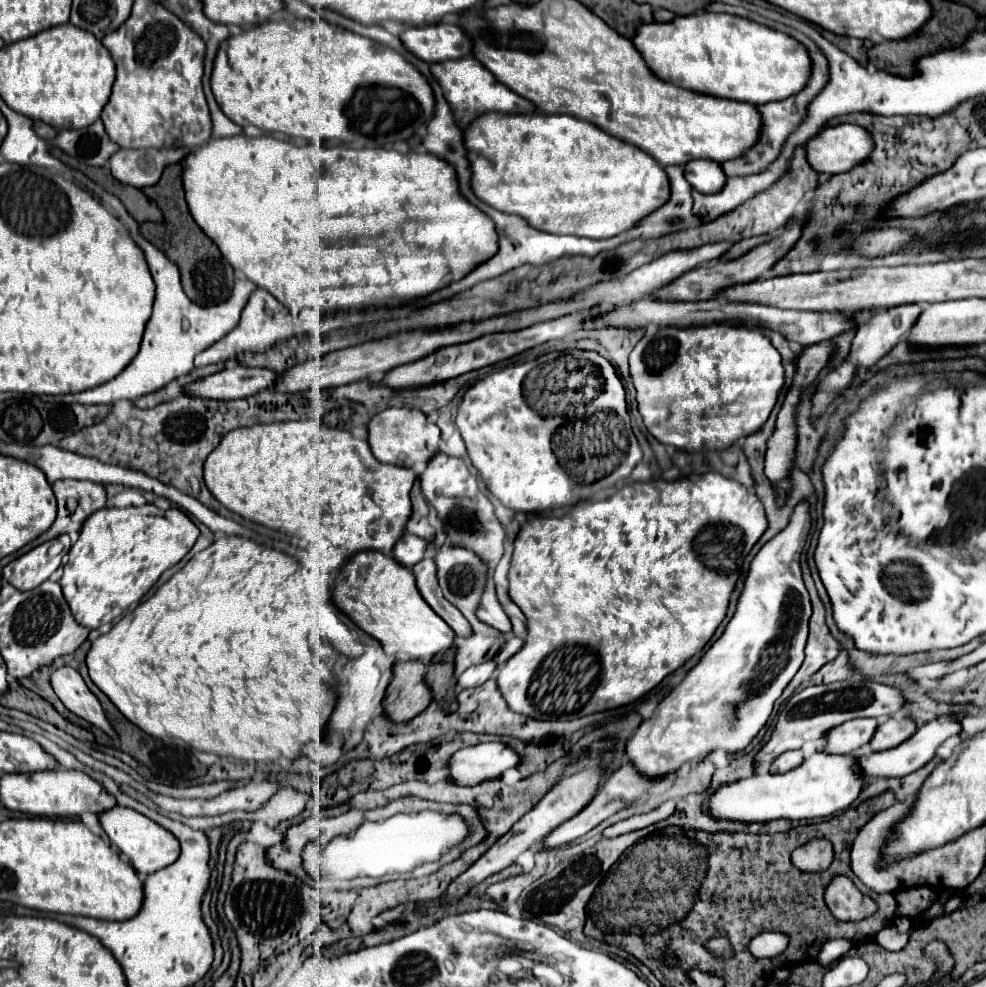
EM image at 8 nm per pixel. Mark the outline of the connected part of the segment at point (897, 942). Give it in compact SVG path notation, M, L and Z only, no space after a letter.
M887 927L885 931L881 931L877 935L877 943L885 949L891 949L891 951L899 951L907 945L909 941L909 931L907 933L897 933L895 927Z

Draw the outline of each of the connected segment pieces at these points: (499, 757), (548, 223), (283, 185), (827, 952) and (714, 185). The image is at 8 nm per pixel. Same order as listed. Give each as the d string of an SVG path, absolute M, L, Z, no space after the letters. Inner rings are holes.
M481 743L459 749L449 761L449 779L455 785L475 785L501 777L505 769L515 767L519 755L503 743Z
M483 113L483 117L471 121L463 131L463 145L471 163L473 193L493 209L521 215L531 225L547 233L595 239L613 237L667 201L667 175L653 157L647 157L647 153L619 141L597 125L571 115Z
M235 135L235 137L221 137L221 139L209 139L205 145L193 149L183 161L181 161L183 173L183 191L185 201L189 207L191 217L201 227L201 231L219 247L223 257L233 265L233 269L239 269L247 275L249 281L253 281L257 287L267 289L279 303L283 303L293 315L297 315L303 307L317 309L321 313L337 311L337 309L363 309L367 305L399 305L407 303L419 297L425 297L437 289L443 289L451 281L465 277L479 261L491 257L497 249L497 237L495 237L495 225L493 221L475 209L457 189L455 181L455 169L451 165L431 153L397 153L387 151L384 148L367 147L355 149L349 146L323 147L322 145L303 145L295 147L289 141L277 141L273 137L247 137L247 135ZM429 255L445 257L443 267L435 265L429 259Z
M829 941L829 943L825 943L821 947L819 955L817 955L817 963L827 969L831 963L835 963L837 959L841 959L844 954L847 955L847 951L851 949L851 945L853 945L851 941Z
M689 161L683 165L683 173L693 189L707 195L719 193L719 189L723 189L723 181L727 181L717 161Z

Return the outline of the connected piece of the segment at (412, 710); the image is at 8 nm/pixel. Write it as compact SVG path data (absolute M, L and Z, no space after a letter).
M421 659L397 661L393 665L393 681L383 699L383 709L391 721L409 721L409 717L425 711L431 703L431 691L425 685L425 669Z

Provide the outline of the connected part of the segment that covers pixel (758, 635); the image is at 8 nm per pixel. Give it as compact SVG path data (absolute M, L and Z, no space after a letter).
M799 501L789 517L787 527L771 541L767 541L751 561L745 587L737 603L737 611L721 639L711 645L711 649L687 673L687 677L659 703L653 717L643 721L637 733L627 741L627 755L631 761L635 761L635 765L639 765L639 769L643 769L643 773L651 773L651 777L661 777L663 773L677 773L683 763L695 759L699 753L713 751L719 747L729 753L739 753L767 723L773 711L773 703L783 693L791 677L797 673L805 657L803 649L809 635L809 617L813 611L809 593L801 579L799 559L807 543L809 529L809 505L807 501Z

